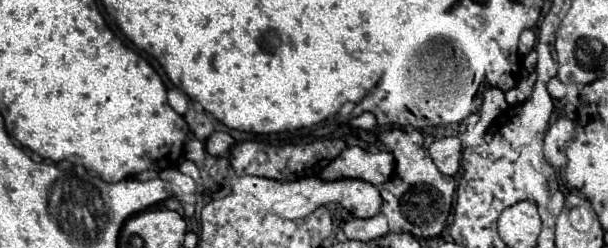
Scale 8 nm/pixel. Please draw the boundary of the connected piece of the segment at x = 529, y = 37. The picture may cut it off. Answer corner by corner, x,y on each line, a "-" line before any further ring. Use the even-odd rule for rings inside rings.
523,30
523,34
521,34
521,40
519,40
519,52
521,54
527,54
529,50
533,50
535,48
535,42
537,42
537,36
535,36
535,32
533,30

